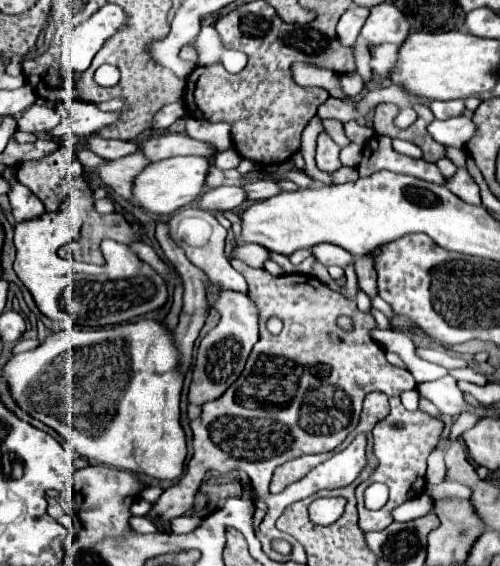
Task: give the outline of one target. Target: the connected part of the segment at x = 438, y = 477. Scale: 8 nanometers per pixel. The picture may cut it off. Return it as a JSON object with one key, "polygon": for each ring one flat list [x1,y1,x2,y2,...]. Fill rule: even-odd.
{"polygon":[[436,446,427,459,427,470,425,479,432,484,440,484,446,477,446,466,444,462,444,448]]}

